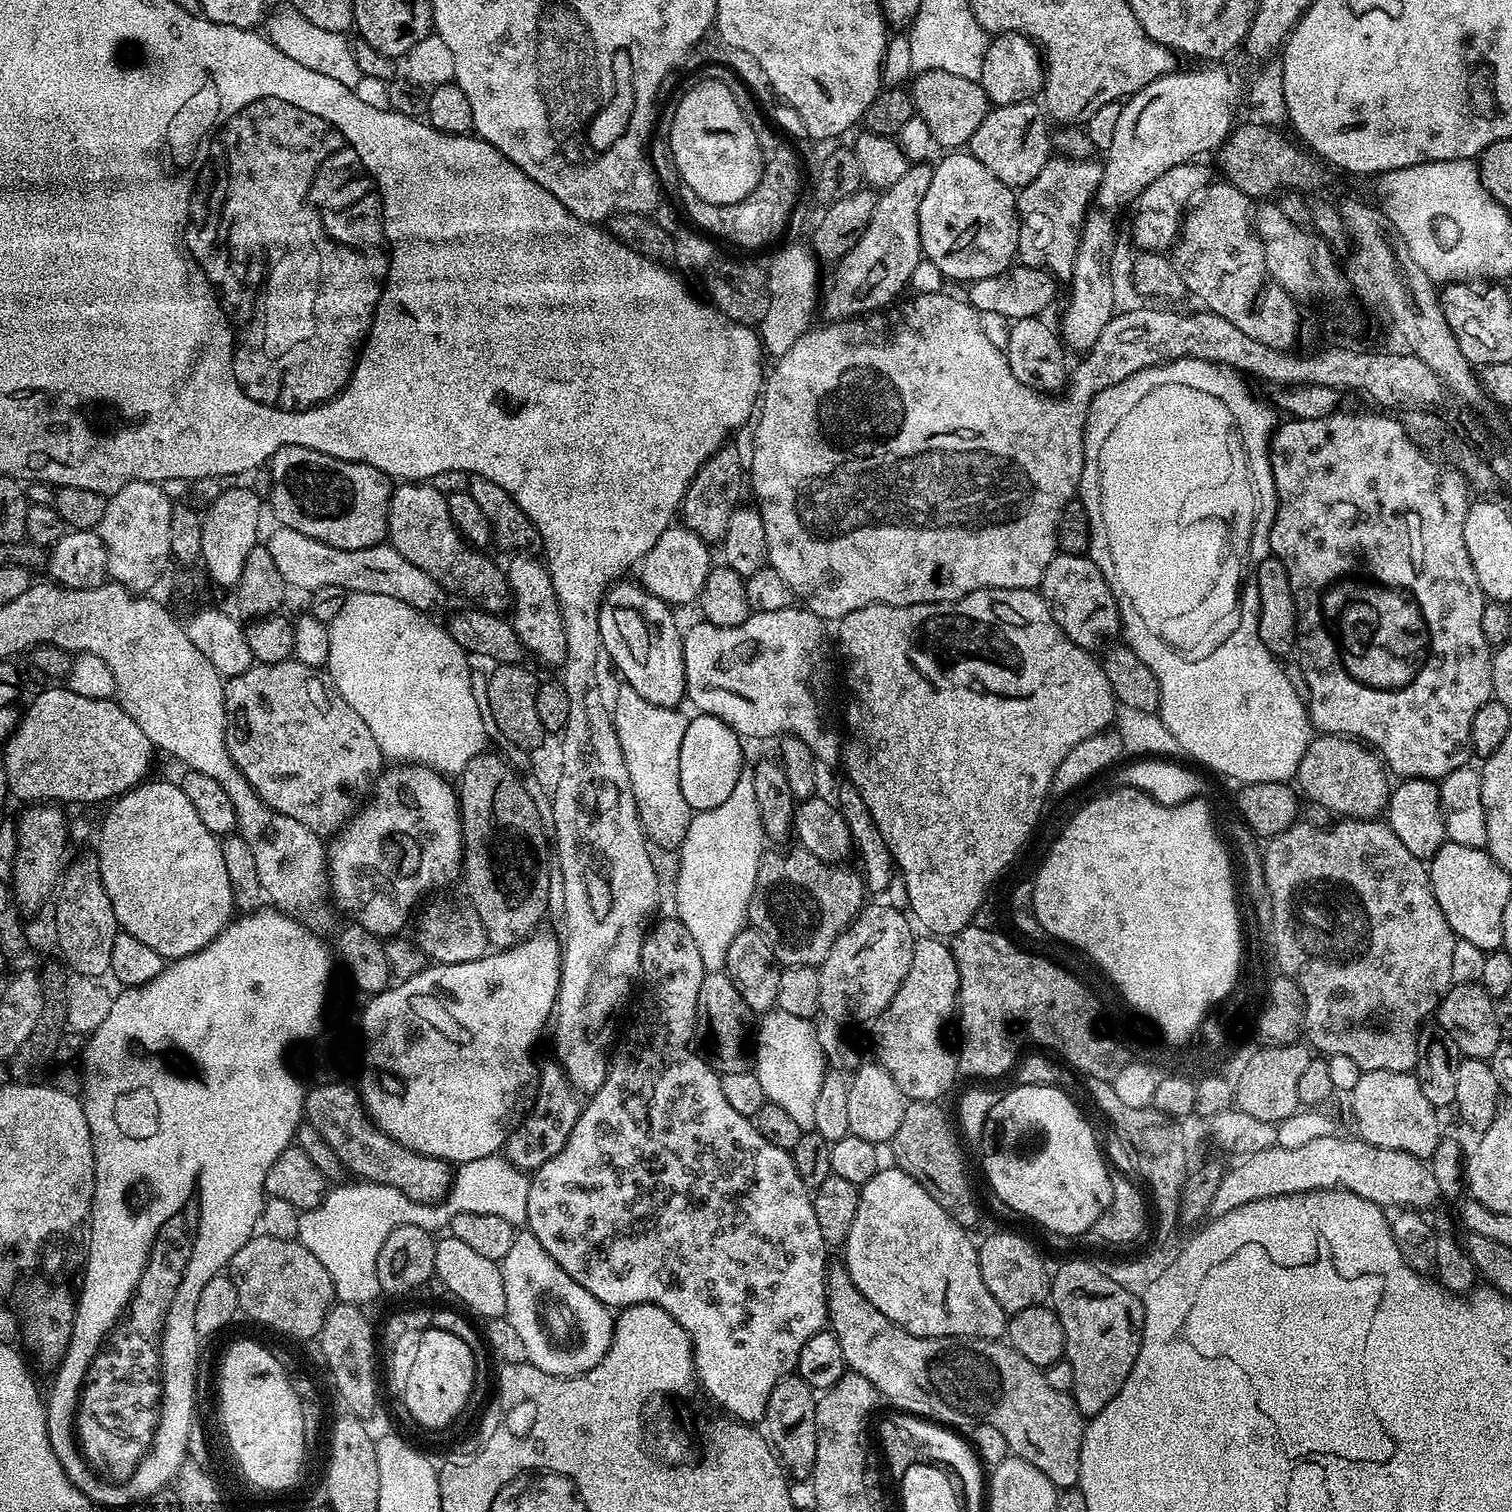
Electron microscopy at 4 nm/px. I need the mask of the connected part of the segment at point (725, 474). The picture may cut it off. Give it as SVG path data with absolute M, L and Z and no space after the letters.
M725 446L714 453L694 474L692 484L686 490L682 505L682 524L698 533L705 542L723 541L726 526L730 526L730 514L741 503L740 487L746 484L746 472L739 465L738 454L732 446Z

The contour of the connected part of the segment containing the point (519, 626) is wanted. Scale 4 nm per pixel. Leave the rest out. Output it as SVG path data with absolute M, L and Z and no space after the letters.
M512 558L506 565L510 593L510 623L522 642L525 653L540 664L563 665L568 659L566 630L560 613L560 603L554 594L554 582L547 567L536 558Z

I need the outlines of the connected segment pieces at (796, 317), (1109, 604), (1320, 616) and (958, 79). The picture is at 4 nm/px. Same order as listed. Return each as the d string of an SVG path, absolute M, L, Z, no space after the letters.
M792 244L789 248L782 249L773 258L772 265L767 265L768 289L772 295L772 301L770 302L770 310L766 310L766 318L761 320L758 325L758 335L762 341L762 347L769 357L779 358L782 354L786 354L786 350L790 350L790 346L794 346L794 342L798 342L800 335L809 331L810 325L813 323L813 321L811 322L812 311L815 308L817 311L818 297L822 292L819 266L821 267L811 247L804 245L803 248L800 244Z
M1056 555L1046 566L1039 591L1051 606L1052 616L1060 623L1062 631L1078 646L1096 650L1107 636L1121 631L1121 605L1117 593L1106 582L1102 570L1087 555Z
M1337 410L1330 413L1328 417L1314 418L1313 420L1288 418L1285 419L1285 424L1283 421L1276 431L1273 432L1272 469L1274 470L1274 480L1276 482L1275 488L1278 490L1280 501L1278 502L1278 510L1274 518L1274 526L1270 530L1271 555L1280 560L1282 566L1286 566L1286 574L1290 578L1290 590L1296 603L1296 648L1298 649L1298 656L1300 652L1300 668L1304 671L1304 680L1308 683L1308 692L1306 688L1306 703L1308 706L1308 719L1313 729L1320 734L1347 736L1371 746L1382 757L1387 771L1392 774L1397 772L1397 777L1406 780L1431 780L1439 782L1444 779L1446 774L1454 774L1454 770L1465 767L1471 761L1468 759L1473 759L1474 753L1472 751L1472 743L1470 742L1470 722L1474 722L1474 714L1478 714L1481 706L1488 700L1493 699L1493 649L1486 642L1486 638L1482 638L1482 610L1486 603L1486 597L1484 591L1478 586L1478 574L1474 574L1474 566L1470 562L1470 554L1466 554L1466 538L1464 537L1464 523L1466 522L1466 514L1470 507L1470 499L1468 500L1470 488L1464 477L1455 468L1441 462L1439 459L1433 458L1429 453L1425 452L1408 435L1408 431L1404 429L1403 423L1397 417L1396 420L1392 417L1395 415L1376 412L1343 412L1343 410Z
M930 70L919 73L917 79L910 85L910 93L915 115L921 116L930 126L935 143L944 150L960 150L967 145L968 140L982 126L988 117L990 103L986 90L979 80L962 78L961 75L948 74L944 70Z

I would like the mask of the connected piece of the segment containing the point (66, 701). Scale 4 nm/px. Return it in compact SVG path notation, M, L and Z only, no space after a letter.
M67 686L48 687L52 688L38 693L28 709L23 709L20 723L2 744L2 766L15 799L25 800L28 806L45 802L96 804L99 800L115 801L145 783L154 749L119 702L79 697Z

